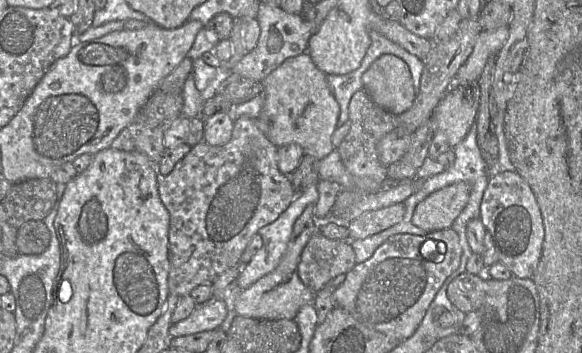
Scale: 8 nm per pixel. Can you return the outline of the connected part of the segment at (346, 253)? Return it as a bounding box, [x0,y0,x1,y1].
[297,232,356,293]

